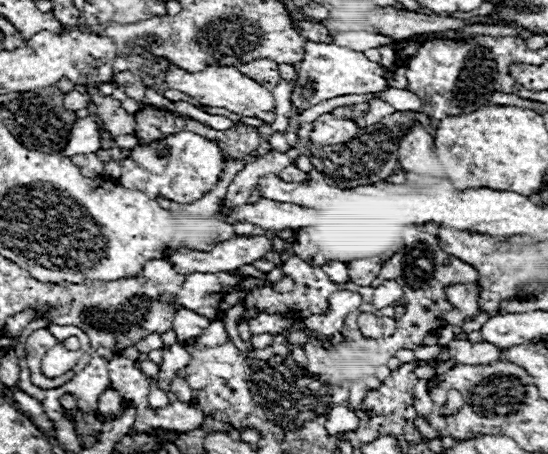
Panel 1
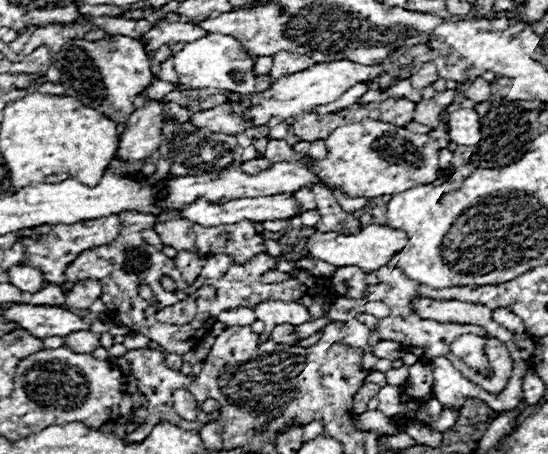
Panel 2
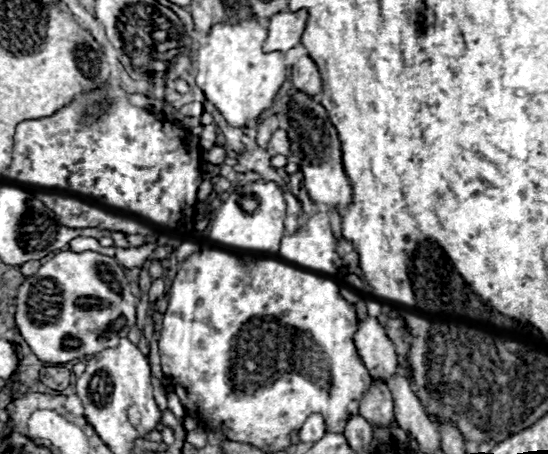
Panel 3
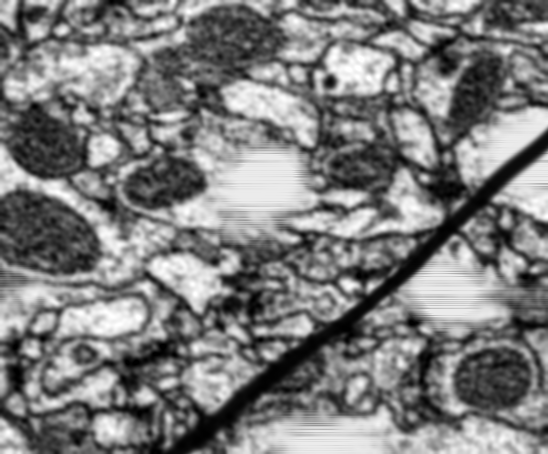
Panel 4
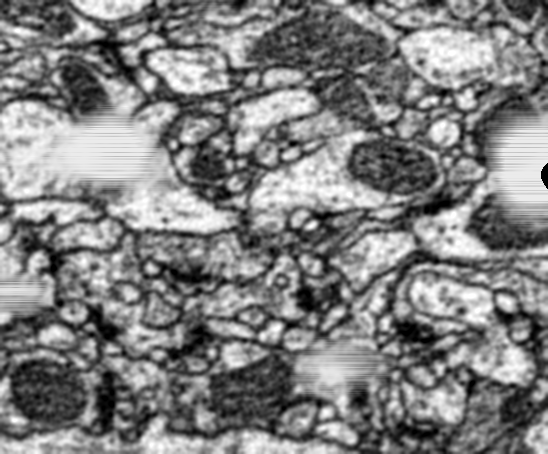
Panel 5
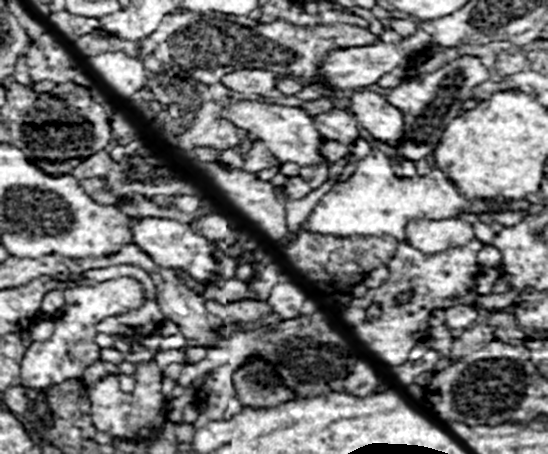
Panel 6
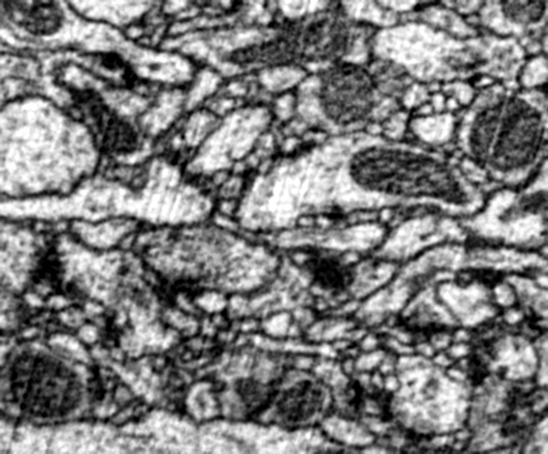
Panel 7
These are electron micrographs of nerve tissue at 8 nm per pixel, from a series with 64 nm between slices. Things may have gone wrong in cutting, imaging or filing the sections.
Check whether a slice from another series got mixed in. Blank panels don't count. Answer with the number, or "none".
3

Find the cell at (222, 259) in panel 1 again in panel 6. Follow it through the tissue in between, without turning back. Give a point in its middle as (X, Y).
(178, 248)

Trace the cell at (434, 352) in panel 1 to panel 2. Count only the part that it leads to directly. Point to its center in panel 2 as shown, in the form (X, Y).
(136, 341)

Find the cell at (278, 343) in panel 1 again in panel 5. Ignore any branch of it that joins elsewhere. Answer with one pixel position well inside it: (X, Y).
(294, 340)

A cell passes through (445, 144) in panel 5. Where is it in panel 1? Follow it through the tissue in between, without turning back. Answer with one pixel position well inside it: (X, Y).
(85, 139)

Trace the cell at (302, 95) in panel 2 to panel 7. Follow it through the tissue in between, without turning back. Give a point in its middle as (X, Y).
(235, 139)

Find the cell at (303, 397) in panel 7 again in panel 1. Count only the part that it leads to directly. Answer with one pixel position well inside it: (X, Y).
(250, 437)

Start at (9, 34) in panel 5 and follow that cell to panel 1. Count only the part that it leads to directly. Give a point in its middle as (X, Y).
(545, 5)

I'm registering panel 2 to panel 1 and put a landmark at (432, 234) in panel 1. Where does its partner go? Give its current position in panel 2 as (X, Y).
(122, 224)

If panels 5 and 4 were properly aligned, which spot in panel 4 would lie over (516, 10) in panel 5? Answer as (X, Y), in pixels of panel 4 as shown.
(35, 24)

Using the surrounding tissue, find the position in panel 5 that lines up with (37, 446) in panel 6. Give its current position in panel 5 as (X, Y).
(518, 441)

